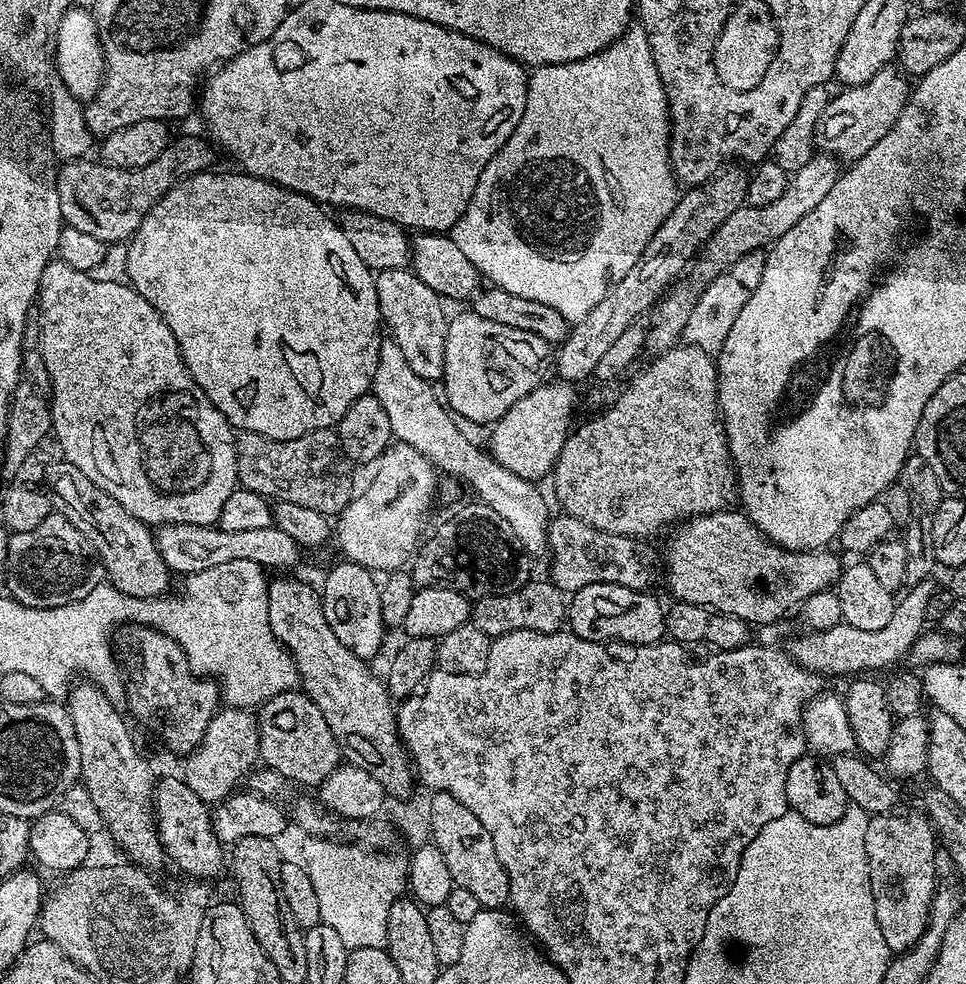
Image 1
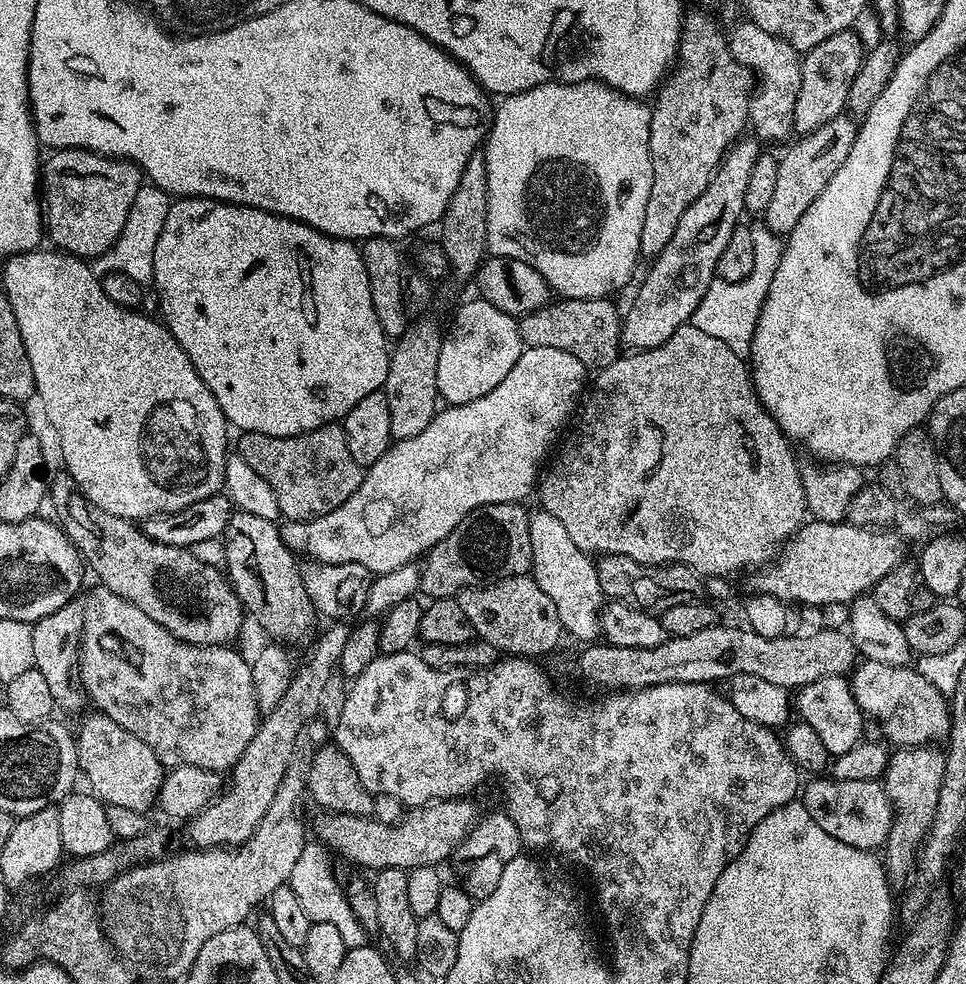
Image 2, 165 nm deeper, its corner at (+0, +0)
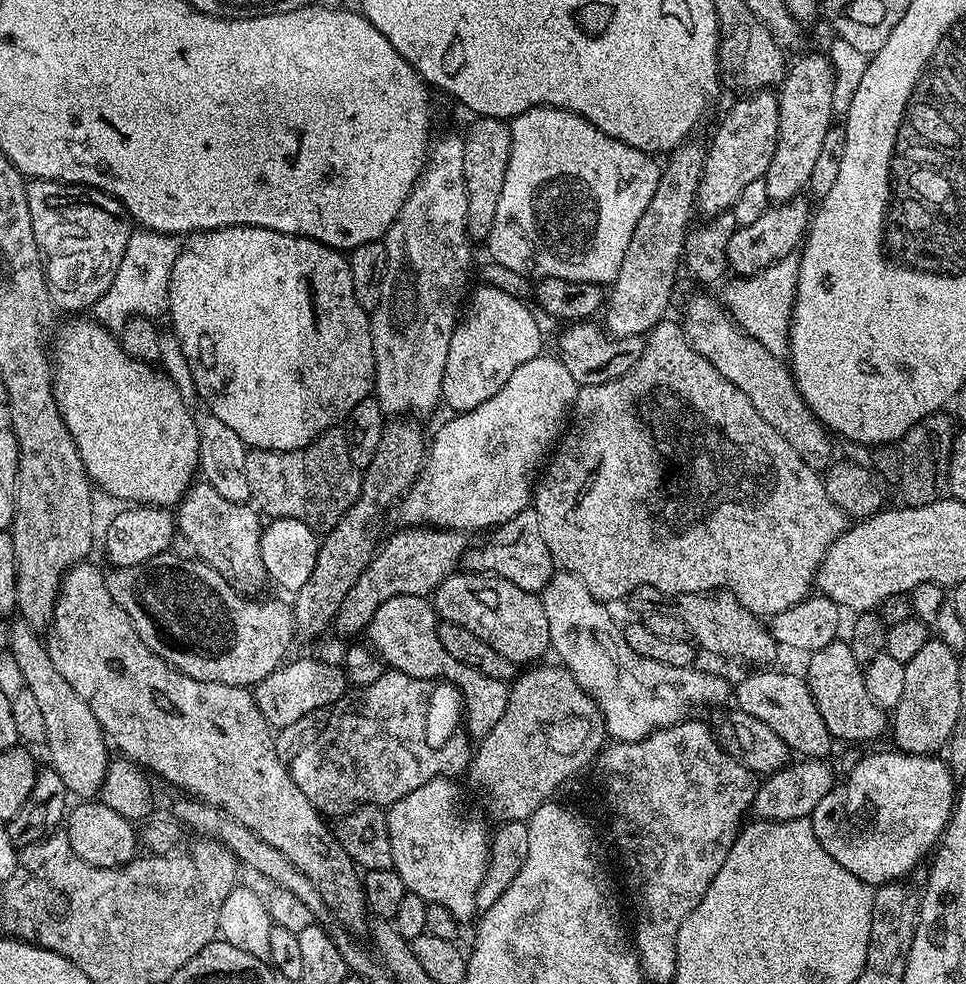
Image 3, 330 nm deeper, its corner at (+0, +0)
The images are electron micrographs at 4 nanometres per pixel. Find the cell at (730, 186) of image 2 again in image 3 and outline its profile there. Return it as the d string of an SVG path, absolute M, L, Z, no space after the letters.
M763 90L742 98L725 114L705 155L703 174L700 176L699 190L696 191L696 208L708 218L731 211L743 187L763 179L780 137L777 95L773 91Z

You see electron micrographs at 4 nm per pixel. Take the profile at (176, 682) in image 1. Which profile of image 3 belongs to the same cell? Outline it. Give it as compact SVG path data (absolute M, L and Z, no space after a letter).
M92 562L75 564L69 572L64 573L64 579L60 582L60 593L54 606L52 623L46 632L46 647L50 662L54 662L54 670L58 670L58 674L62 674L62 678L66 678L66 682L70 682L74 694L78 694L78 698L82 698L82 702L86 702L86 706L90 706L90 710L100 724L100 727L104 729L105 733L113 741L116 739L120 743L120 748L124 751L121 753L127 759L135 762L137 765L143 766L145 769L153 768L158 775L169 780L170 783L177 784L180 788L185 788L188 791L185 793L191 794L195 799L204 801L205 804L211 804L214 808L219 808L221 812L226 813L226 815L232 817L233 820L236 820L242 826L254 830L254 834L258 834L266 843L274 846L274 850L286 854L286 858L290 858L293 866L302 874L306 874L306 878L310 878L310 882L316 887L316 892L320 896L320 904L323 907L328 907L345 924L341 924L345 929L353 930L352 928L363 926L364 919L370 916L370 909L368 907L368 898L364 894L361 869L352 860L352 856L346 854L346 850L338 842L335 831L330 827L329 821L325 819L320 809L313 806L310 798L306 798L306 794L302 794L302 790L298 790L289 765L276 753L274 730L269 726L268 720L264 716L264 711L257 704L255 695L248 688L230 686L222 682L200 682L198 678L190 678L178 671L177 668L173 668L171 664L167 664L162 657L156 654L138 636L138 630L132 625L130 618L126 614L126 610L110 594L105 573L103 571L100 573L92 565Z

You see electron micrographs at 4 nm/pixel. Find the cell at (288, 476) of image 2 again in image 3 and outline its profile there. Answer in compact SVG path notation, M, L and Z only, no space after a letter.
M343 427L327 428L322 435L314 438L298 450L266 450L248 448L246 454L246 479L250 482L255 507L265 517L278 520L297 520L310 526L313 532L329 532L344 517L360 497L361 469L354 466L348 449L348 434Z

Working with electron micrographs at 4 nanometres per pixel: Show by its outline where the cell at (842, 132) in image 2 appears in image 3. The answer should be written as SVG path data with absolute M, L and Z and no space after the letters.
M804 198L789 200L787 204L769 206L762 218L750 222L745 228L737 227L728 243L728 263L737 277L753 276L766 266L786 258L786 254L797 251L810 227L810 208Z

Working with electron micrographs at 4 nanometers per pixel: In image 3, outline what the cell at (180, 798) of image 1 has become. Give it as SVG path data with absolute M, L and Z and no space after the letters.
M27 622L19 623L9 630L6 648L22 669L27 691L34 694L38 707L42 709L46 725L44 744L52 759L49 760L50 766L62 778L73 797L95 797L103 786L110 767L106 733L94 718L90 706L86 706L86 702L82 702L82 698L74 694L70 682L66 682L66 678L62 678L62 674L54 670L54 662L50 662L45 641L36 637L39 636L37 629Z

